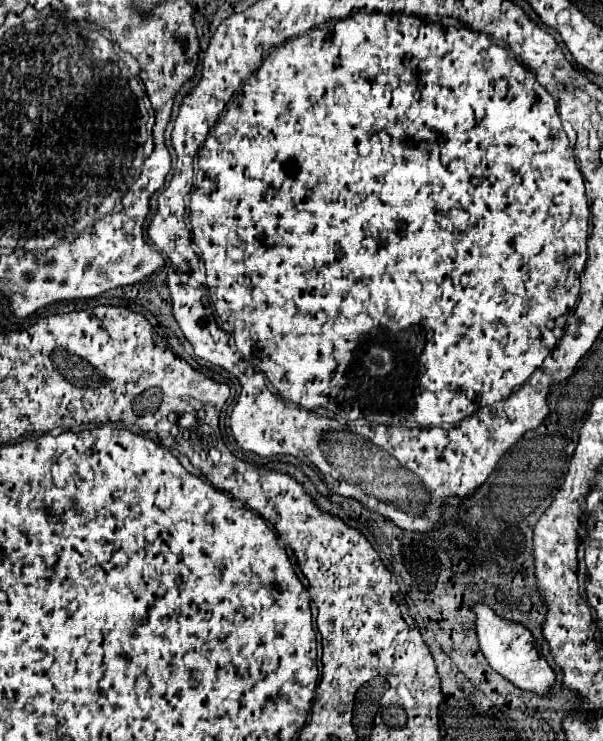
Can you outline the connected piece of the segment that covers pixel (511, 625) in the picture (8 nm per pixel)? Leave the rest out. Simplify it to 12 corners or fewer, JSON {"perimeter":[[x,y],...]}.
{"perimeter":[[477,604],[479,644],[495,672],[549,696],[555,670],[533,634]]}

